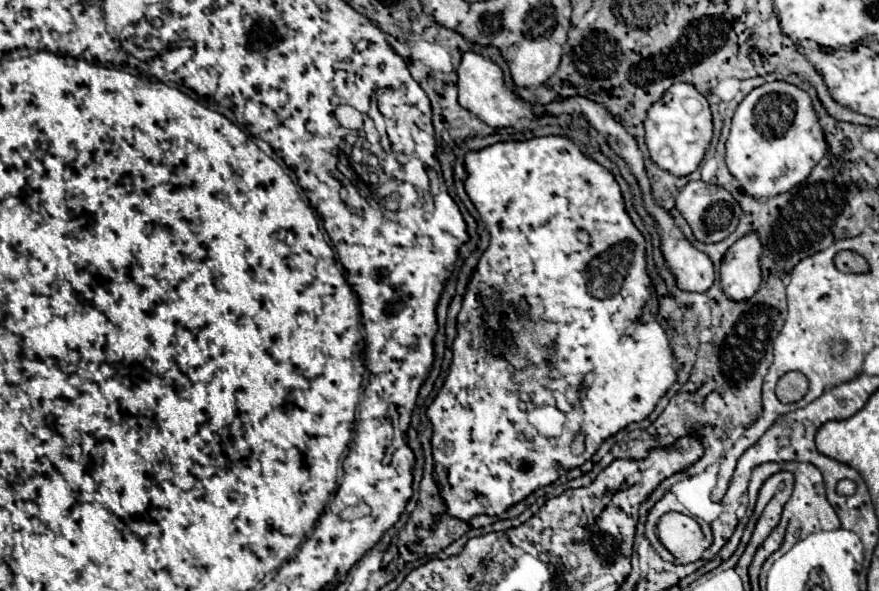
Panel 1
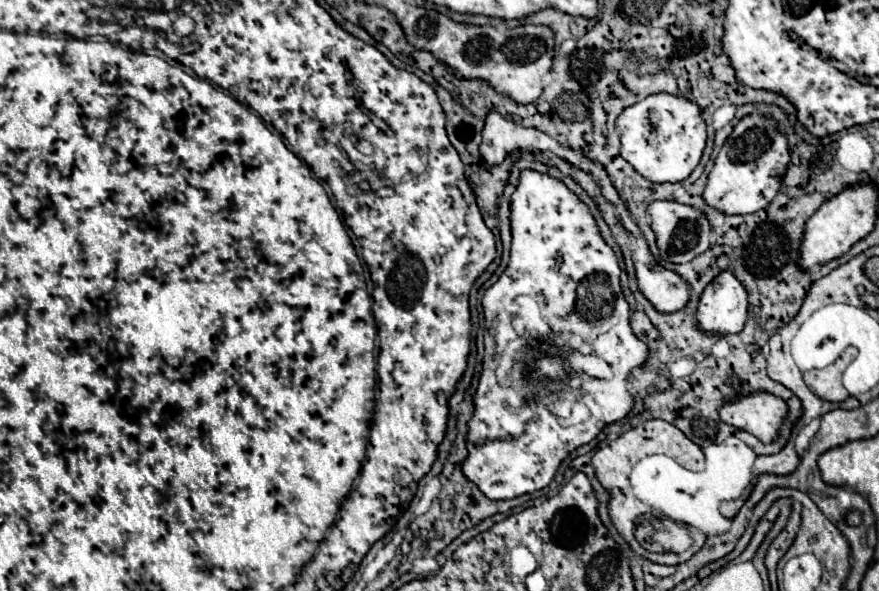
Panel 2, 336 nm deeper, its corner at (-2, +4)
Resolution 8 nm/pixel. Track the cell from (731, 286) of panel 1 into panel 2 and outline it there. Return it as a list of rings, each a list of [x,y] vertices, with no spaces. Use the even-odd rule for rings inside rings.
[[[720,272],[702,292],[696,308],[696,326],[706,334],[736,334],[748,318],[748,294],[730,274]]]

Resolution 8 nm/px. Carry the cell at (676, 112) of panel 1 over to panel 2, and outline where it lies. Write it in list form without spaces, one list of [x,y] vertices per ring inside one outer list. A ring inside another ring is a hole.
[[[652,94],[628,106],[616,118],[616,128],[620,132],[620,156],[646,180],[656,184],[686,180],[698,166],[706,146],[706,122],[700,116],[700,108],[672,94]]]

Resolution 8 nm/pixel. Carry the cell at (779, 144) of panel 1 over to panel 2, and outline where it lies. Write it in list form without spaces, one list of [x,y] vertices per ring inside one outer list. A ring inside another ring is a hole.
[[[746,116],[734,126],[734,132],[716,156],[702,198],[710,208],[716,208],[726,216],[752,214],[766,208],[778,194],[788,164],[790,152],[786,146],[786,136],[780,134],[778,124],[772,118]]]

